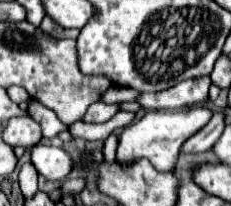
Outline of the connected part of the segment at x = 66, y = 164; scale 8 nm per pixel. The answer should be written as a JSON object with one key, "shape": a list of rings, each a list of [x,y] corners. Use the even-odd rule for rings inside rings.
{"shape":[[[37,144],[31,148],[31,164],[41,176],[49,180],[61,180],[71,172],[73,160],[65,150],[57,146]]]}

